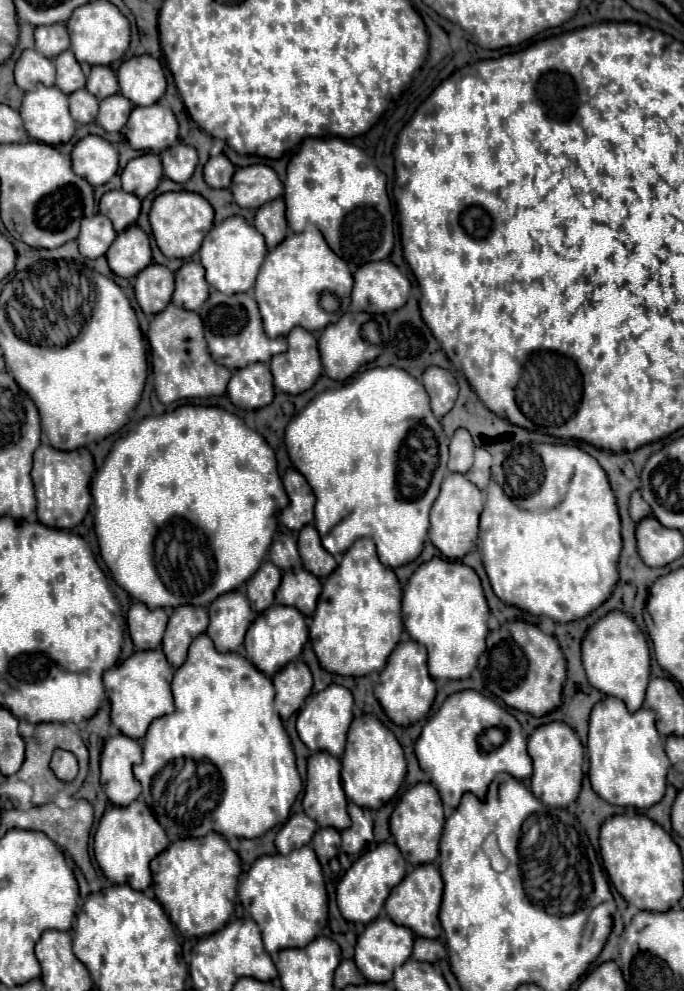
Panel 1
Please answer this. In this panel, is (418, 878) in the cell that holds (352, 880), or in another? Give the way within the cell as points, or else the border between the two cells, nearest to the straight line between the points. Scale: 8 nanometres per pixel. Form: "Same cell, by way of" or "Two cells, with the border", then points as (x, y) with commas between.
Two cells, with the border (384, 914), (383, 909), (387, 897), (391, 894), (391, 891), (395, 889), (395, 887), (399, 885), (401, 881), (403, 881), (409, 870)

